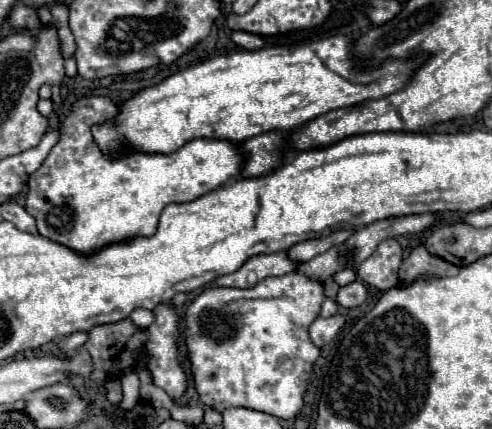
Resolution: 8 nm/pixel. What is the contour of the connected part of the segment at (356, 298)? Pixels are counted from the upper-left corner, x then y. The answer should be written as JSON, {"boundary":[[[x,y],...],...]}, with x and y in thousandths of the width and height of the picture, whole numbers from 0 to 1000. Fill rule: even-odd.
{"boundary":[[[730,650],[717,655],[717,660],[709,660],[709,664],[701,664],[701,669],[693,669],[689,683],[685,683],[685,706],[693,716],[726,716],[742,697],[746,697],[746,669]]]}

